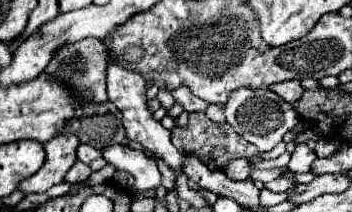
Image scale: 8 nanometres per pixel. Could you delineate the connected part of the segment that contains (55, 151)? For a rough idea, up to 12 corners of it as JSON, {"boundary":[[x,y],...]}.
{"boundary":[[77,135],[43,143],[43,167],[19,189],[45,193],[77,161]]}

